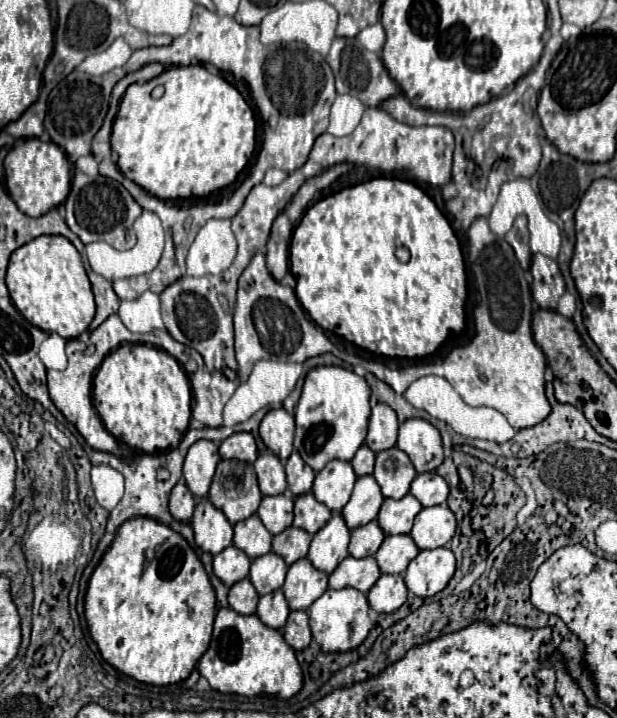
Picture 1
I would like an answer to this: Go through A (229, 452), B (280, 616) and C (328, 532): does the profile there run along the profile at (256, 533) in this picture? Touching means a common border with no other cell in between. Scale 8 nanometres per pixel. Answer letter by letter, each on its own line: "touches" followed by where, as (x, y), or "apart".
A: apart
B: apart
C: apart

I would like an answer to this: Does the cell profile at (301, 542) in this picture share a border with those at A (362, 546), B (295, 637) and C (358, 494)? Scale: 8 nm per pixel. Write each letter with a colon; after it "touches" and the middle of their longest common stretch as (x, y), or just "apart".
A: apart
B: apart
C: apart

